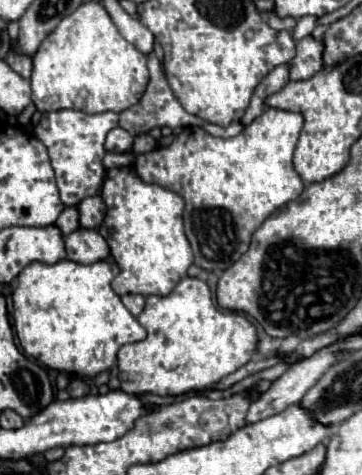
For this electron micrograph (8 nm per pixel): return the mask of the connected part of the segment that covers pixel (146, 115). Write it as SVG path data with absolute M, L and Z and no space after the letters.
M153 51L147 55L147 65L149 65L151 81L149 81L149 85L147 85L145 95L141 97L141 101L139 101L137 105L133 105L133 107L129 107L129 109L125 109L125 111L121 113L119 125L121 125L125 131L129 131L129 133L133 133L133 135L141 135L141 133L151 131L153 127L171 127L171 129L175 129L175 127L197 125L197 127L205 129L207 133L211 133L213 137L235 137L237 133L241 133L243 125L241 125L239 121L237 121L237 123L231 123L229 127L219 127L219 125L213 125L213 123L209 123L209 121L205 121L205 119L201 119L201 117L197 117L197 115L187 113L187 111L181 107L181 103L173 97L173 91L169 89L167 79L165 79L165 75L163 75L161 63L159 63L159 59L155 57Z

